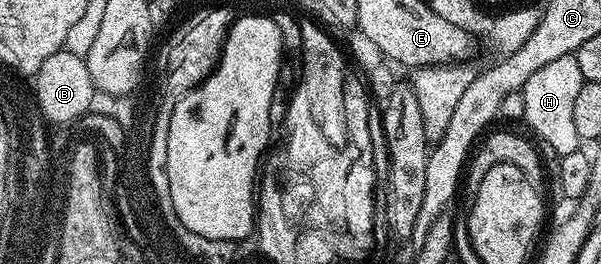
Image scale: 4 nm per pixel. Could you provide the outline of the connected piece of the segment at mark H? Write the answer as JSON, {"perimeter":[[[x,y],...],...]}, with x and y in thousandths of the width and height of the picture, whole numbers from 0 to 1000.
{"perimeter":[[[942,208],[902,261],[894,261],[870,326],[872,462],[879,466],[912,557],[927,580],[925,591],[935,595],[965,568],[967,534],[960,519],[960,489],[953,462],[953,402],[962,345],[973,311],[957,208]]]}

